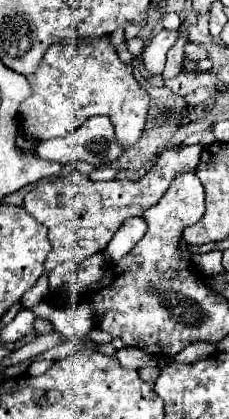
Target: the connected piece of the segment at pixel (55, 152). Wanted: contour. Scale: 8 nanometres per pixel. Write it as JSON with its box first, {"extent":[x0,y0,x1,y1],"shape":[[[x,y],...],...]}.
{"extent":[36,117,122,167],"shape":[[[90,117],[78,129],[74,129],[70,135],[60,137],[60,139],[42,141],[40,147],[36,149],[36,155],[40,155],[42,159],[48,159],[48,161],[56,161],[56,163],[62,163],[62,165],[86,161],[94,167],[110,165],[114,159],[120,157],[120,153],[122,153],[122,147],[114,139],[114,127],[112,127],[108,117]]]}

